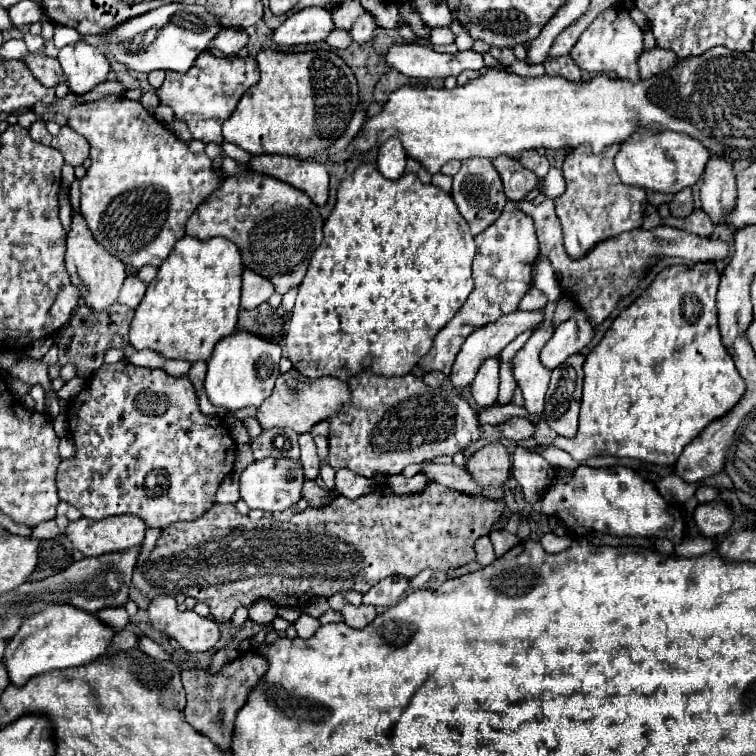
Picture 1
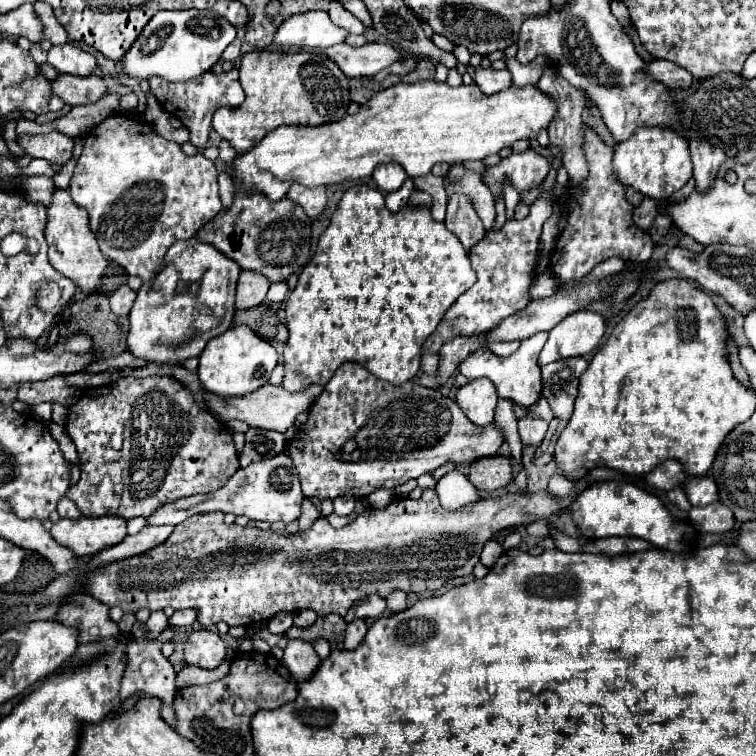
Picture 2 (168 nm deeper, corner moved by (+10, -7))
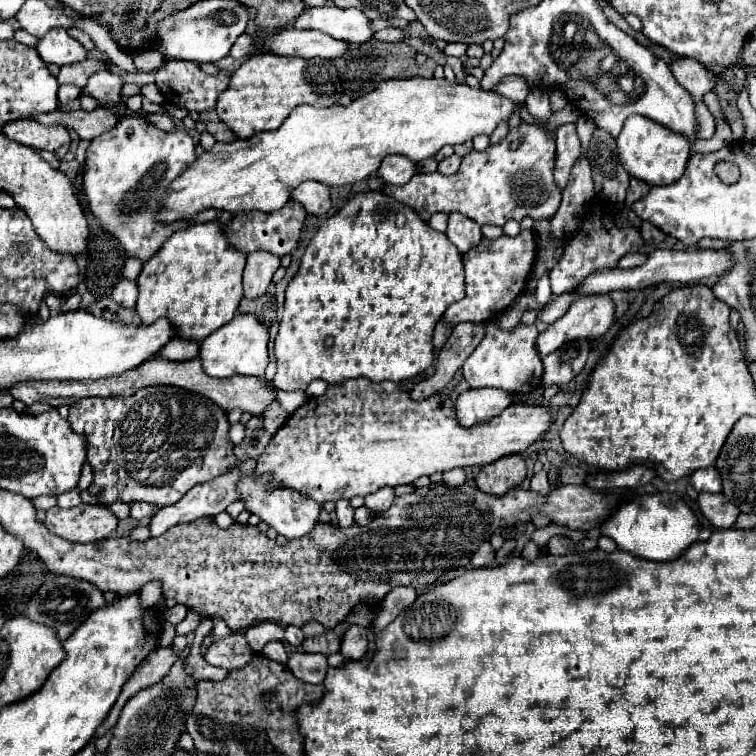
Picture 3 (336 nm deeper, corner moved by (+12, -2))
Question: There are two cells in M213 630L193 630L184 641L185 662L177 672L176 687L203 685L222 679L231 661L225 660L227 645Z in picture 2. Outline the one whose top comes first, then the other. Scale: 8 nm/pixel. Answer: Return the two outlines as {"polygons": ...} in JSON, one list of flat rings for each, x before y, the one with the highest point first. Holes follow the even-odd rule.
{"polygons":[[[193,630,184,641,185,664,213,669,225,660,227,645,223,637,213,630]],[[224,660,218,667,203,669,183,663,181,670,177,672,176,687,188,687,190,685,203,685,222,679,229,671,231,661]]]}

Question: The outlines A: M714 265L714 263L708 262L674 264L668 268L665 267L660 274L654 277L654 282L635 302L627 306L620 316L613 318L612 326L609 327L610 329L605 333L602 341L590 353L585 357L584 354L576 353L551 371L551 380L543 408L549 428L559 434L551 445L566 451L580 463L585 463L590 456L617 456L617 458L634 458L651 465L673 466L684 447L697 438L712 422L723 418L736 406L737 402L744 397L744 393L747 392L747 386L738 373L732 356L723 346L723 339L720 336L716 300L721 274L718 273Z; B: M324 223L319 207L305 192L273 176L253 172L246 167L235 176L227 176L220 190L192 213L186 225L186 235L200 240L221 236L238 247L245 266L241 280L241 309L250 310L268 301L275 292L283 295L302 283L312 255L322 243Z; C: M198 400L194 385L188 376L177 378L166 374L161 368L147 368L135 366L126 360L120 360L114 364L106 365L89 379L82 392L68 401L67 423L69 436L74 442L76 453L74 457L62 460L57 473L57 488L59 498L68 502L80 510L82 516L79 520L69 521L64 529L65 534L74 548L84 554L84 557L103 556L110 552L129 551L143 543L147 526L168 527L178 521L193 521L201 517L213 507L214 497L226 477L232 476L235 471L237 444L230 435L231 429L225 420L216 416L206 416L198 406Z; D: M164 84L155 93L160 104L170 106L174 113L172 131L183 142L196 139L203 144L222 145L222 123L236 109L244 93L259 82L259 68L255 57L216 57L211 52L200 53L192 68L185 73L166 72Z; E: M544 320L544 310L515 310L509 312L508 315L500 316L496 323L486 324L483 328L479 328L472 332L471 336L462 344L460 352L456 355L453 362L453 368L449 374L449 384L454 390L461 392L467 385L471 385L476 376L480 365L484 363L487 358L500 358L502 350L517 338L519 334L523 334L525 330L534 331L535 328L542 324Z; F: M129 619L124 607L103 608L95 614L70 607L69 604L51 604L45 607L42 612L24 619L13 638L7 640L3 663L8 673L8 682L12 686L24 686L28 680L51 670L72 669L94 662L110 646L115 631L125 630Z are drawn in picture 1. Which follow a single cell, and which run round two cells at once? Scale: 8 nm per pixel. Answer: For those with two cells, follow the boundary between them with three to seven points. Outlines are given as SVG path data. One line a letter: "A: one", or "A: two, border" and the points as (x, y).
A: two, border (585, 357), (582, 364), (583, 380), (577, 431), (572, 437), (558, 435)
B: two, border (245, 268), (247, 267), (267, 278), (274, 286), (275, 291)
C: two, border (82, 516), (99, 519), (115, 514), (131, 513), (137, 515), (147, 525)
D: two, border (175, 116), (187, 126), (193, 138)
E: one
F: two, border (95, 614), (104, 624), (114, 631)

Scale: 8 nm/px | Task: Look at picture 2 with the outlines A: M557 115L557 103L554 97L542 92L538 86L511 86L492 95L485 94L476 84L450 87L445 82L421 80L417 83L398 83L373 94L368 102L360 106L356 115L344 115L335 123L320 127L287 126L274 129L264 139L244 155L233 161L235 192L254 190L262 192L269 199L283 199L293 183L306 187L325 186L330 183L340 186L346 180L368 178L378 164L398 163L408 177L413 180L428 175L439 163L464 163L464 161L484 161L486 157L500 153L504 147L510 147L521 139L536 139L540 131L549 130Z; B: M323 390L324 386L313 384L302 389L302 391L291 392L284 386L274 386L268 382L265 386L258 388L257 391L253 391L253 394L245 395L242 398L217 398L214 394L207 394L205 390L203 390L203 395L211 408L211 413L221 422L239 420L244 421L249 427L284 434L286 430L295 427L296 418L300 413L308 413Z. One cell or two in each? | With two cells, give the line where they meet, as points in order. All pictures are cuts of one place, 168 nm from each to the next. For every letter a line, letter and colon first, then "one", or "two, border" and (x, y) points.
A: one
B: one

